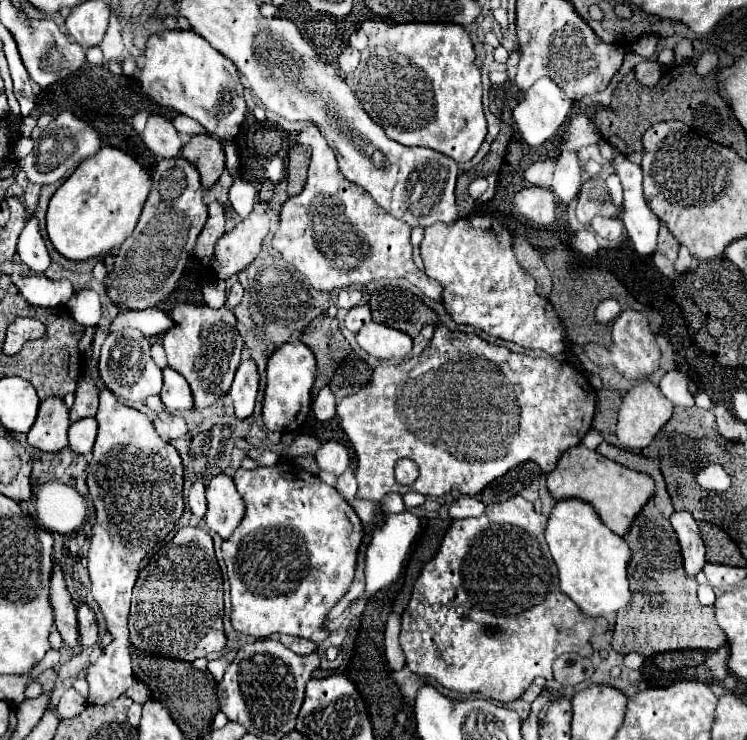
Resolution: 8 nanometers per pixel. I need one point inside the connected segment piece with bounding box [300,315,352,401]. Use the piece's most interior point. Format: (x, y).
(322, 335)

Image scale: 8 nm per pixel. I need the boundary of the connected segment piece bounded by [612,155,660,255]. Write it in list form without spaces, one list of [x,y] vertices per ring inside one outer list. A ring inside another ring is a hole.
[[[618,155],[612,165],[624,187],[622,221],[626,225],[628,237],[640,255],[652,255],[656,251],[656,243],[658,243],[656,237],[658,237],[660,221],[644,201],[642,169],[640,169],[640,165],[628,161],[626,155]]]

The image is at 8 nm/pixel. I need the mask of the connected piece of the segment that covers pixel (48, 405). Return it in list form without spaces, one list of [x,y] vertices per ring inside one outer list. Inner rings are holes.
[[[44,399],[38,409],[38,419],[28,431],[28,443],[42,451],[60,451],[68,445],[68,427],[70,419],[64,399]]]

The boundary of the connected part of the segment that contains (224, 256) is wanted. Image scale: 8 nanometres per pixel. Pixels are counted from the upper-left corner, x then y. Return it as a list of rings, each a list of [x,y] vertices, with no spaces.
[[[252,211],[244,221],[240,221],[230,233],[224,233],[214,247],[214,269],[218,279],[228,277],[246,269],[260,253],[262,241],[268,235],[270,217],[262,211]]]

